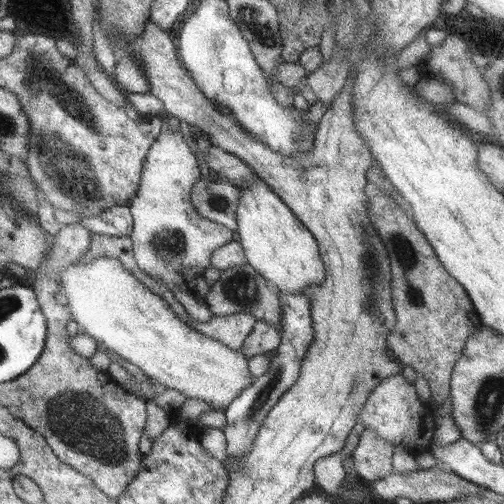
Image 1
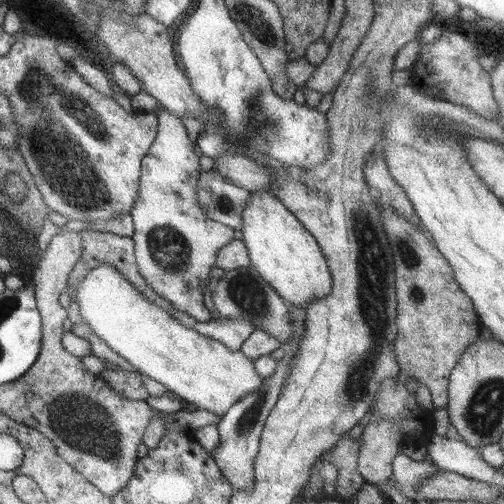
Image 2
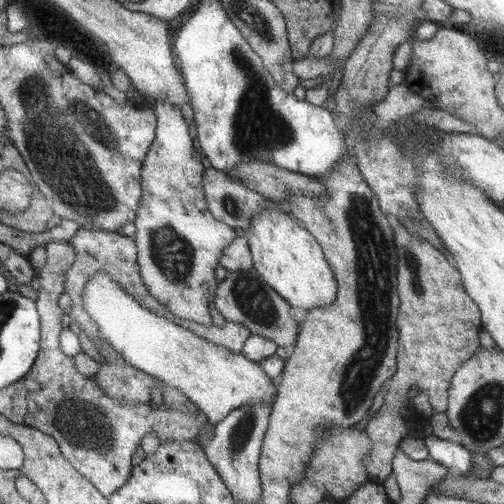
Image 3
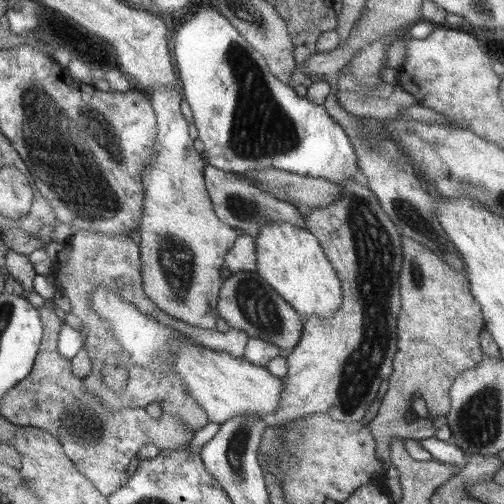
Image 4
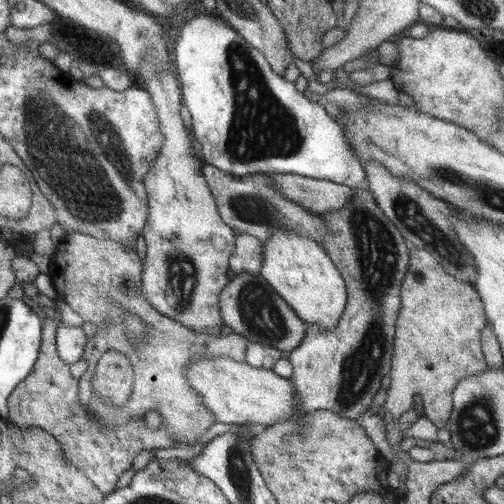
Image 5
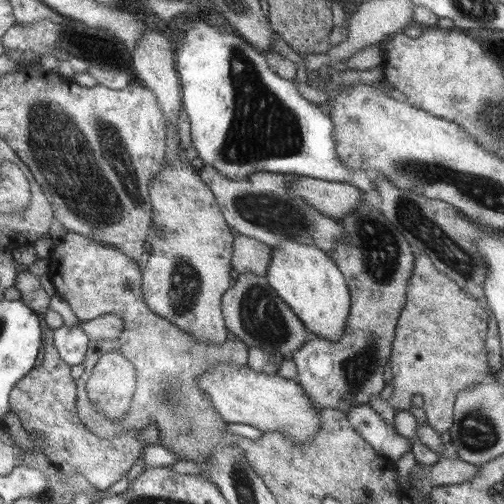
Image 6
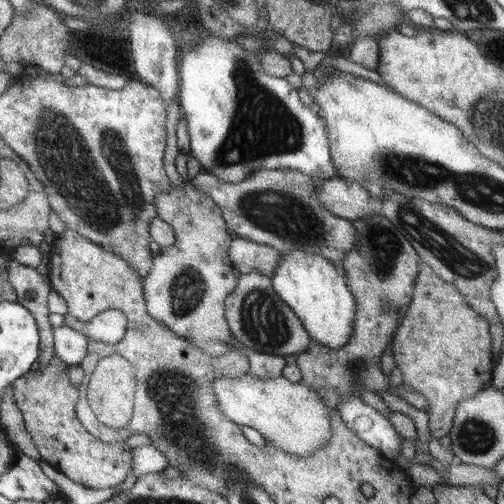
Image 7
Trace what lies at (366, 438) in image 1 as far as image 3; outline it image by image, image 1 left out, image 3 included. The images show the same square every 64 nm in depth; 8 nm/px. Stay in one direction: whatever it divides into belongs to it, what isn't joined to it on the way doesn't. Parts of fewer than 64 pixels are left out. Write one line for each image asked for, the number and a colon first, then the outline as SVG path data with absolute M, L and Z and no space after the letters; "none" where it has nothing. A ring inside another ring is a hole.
2: M375 422L363 428L357 450L357 472L365 484L381 484L393 474L393 458L401 452L395 426L389 422Z
3: M385 214L391 226L391 244L397 252L397 294L399 294L399 312L397 312L397 372L389 380L389 392L385 396L383 408L367 422L365 434L371 442L369 452L363 458L363 468L369 476L371 484L383 484L393 468L391 460L397 452L397 442L409 436L409 428L405 418L399 412L403 398L407 396L407 388L417 386L425 390L429 396L429 404L435 412L447 410L447 390L449 380L455 370L475 354L479 344L481 328L481 312L477 304L467 296L461 284L461 274L449 262L449 258L435 250L421 238L407 234L407 228L399 224L393 214Z

